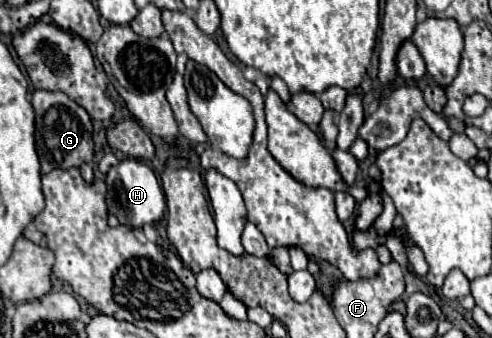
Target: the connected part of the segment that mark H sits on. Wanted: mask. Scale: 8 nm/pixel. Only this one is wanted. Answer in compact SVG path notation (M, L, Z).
M123 159L111 167L105 175L107 183L107 211L119 219L119 225L141 229L143 225L155 225L165 215L165 195L155 173L139 159Z

